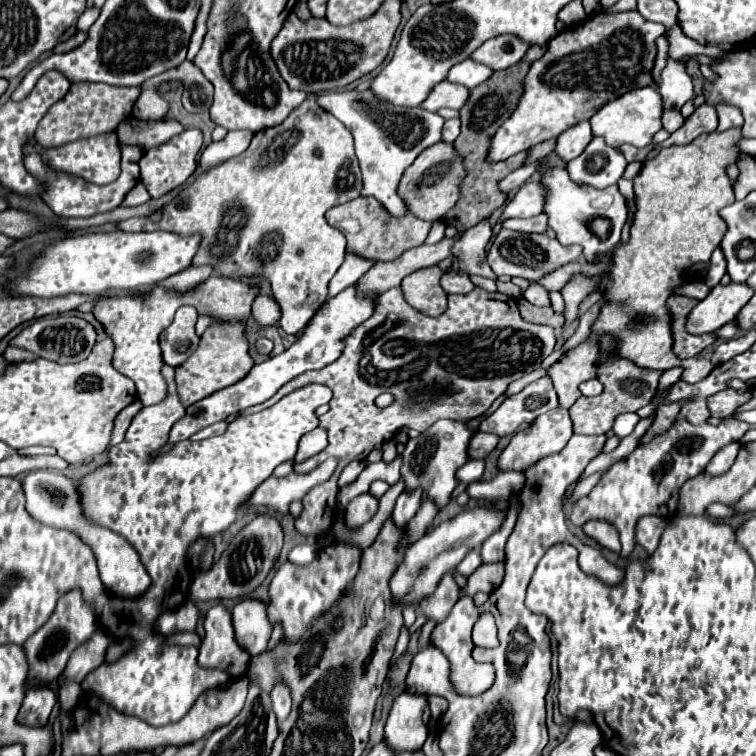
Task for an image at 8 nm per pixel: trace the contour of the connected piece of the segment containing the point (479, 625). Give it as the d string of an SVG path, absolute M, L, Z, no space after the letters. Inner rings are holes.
M484 613L476 621L474 631L472 631L472 639L474 639L474 645L480 645L480 647L498 647L500 645L496 623L490 613Z

